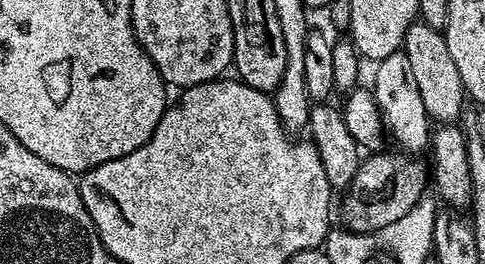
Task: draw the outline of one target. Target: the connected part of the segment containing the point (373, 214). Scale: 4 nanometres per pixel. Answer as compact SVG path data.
M377 151L366 156L355 172L349 194L343 203L342 226L352 233L374 234L386 225L407 215L416 203L426 194L429 185L429 169L420 158L401 153L393 155L388 151Z

